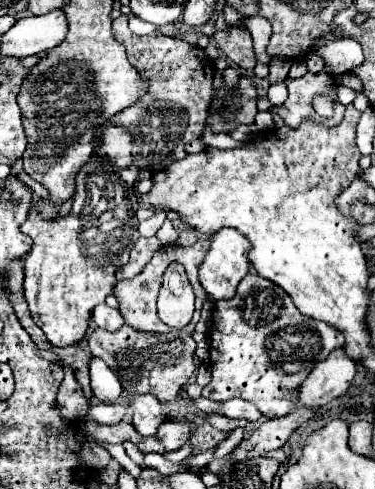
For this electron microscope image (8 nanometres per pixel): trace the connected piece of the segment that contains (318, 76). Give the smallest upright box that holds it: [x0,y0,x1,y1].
[271,69,344,128]

